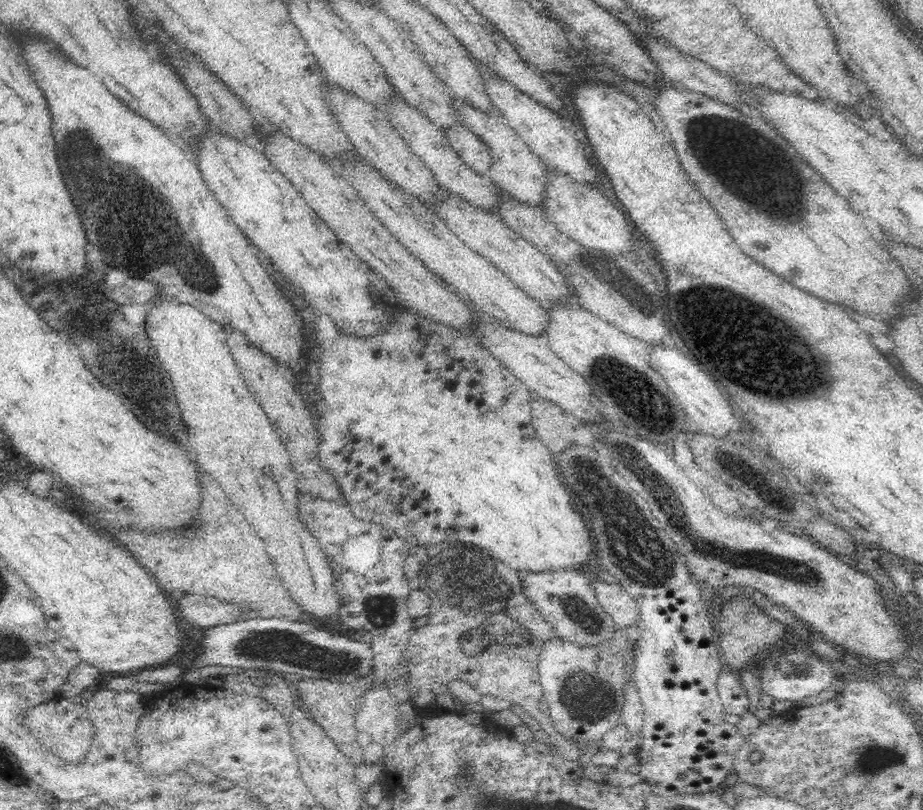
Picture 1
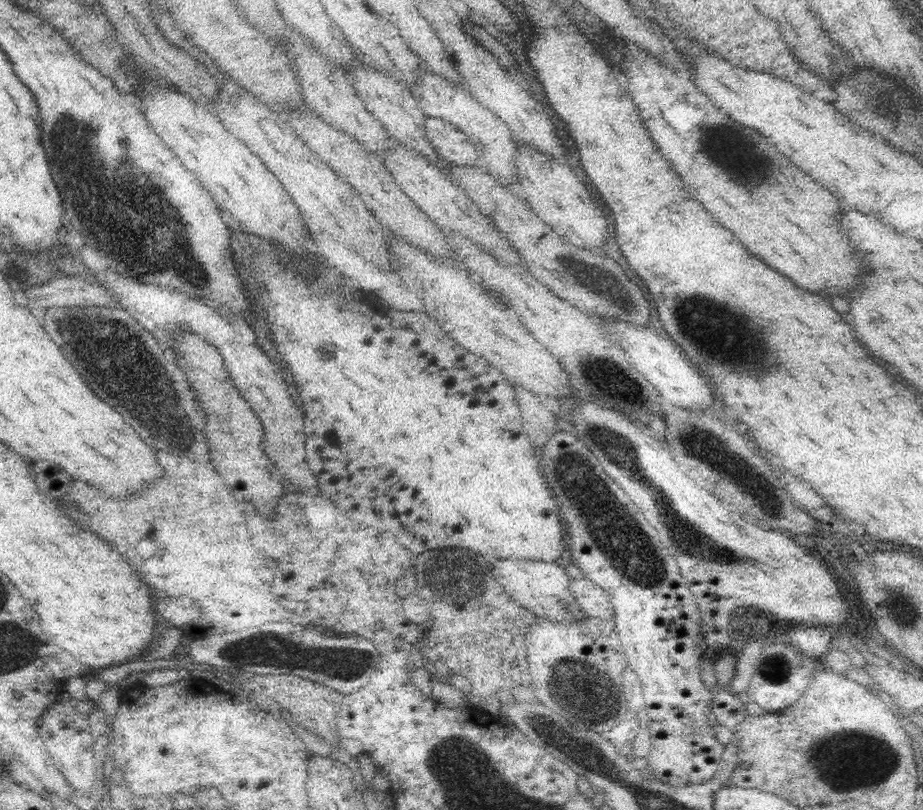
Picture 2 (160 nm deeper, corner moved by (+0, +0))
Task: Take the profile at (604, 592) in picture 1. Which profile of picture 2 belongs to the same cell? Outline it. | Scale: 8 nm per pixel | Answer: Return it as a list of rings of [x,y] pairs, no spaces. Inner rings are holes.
[[[575,575],[569,584],[569,590],[573,592],[575,601],[581,606],[581,610],[586,613],[587,617],[596,620],[614,616],[610,594],[598,586],[592,578],[580,579]]]

